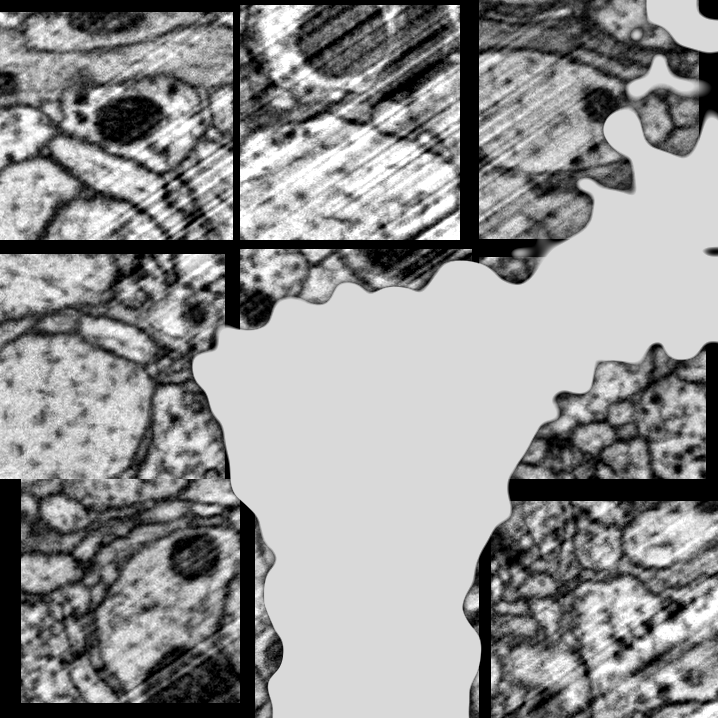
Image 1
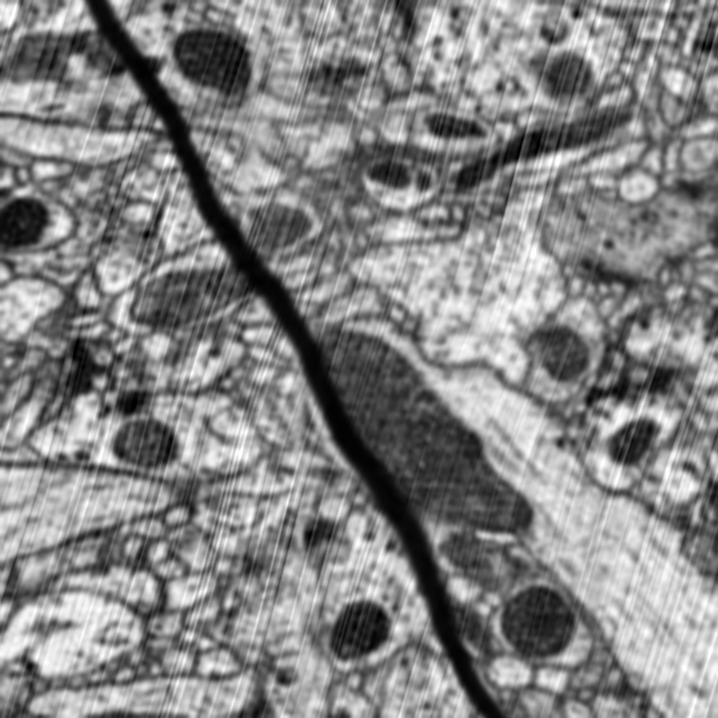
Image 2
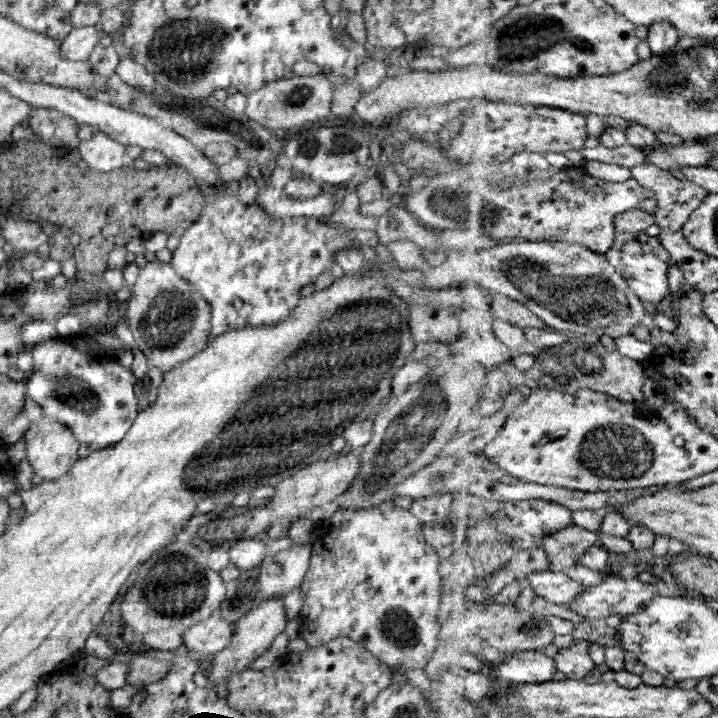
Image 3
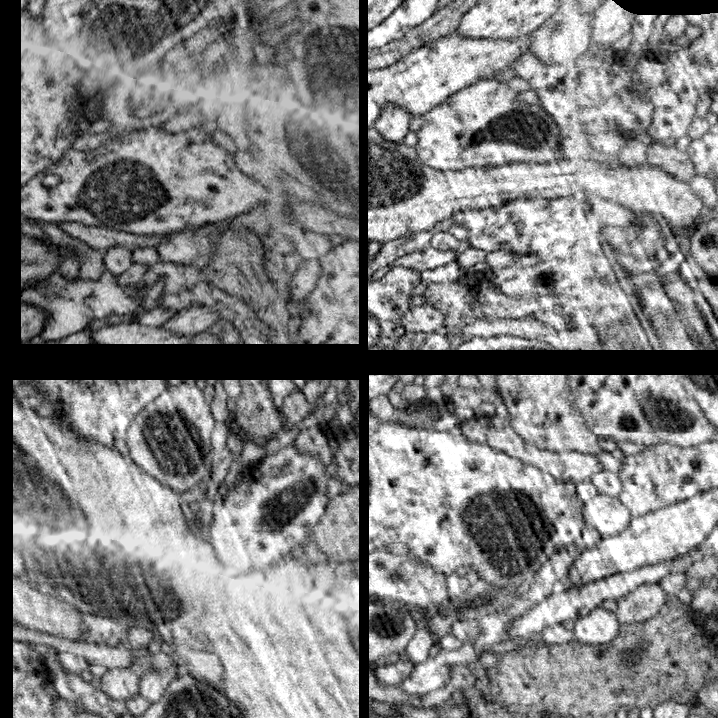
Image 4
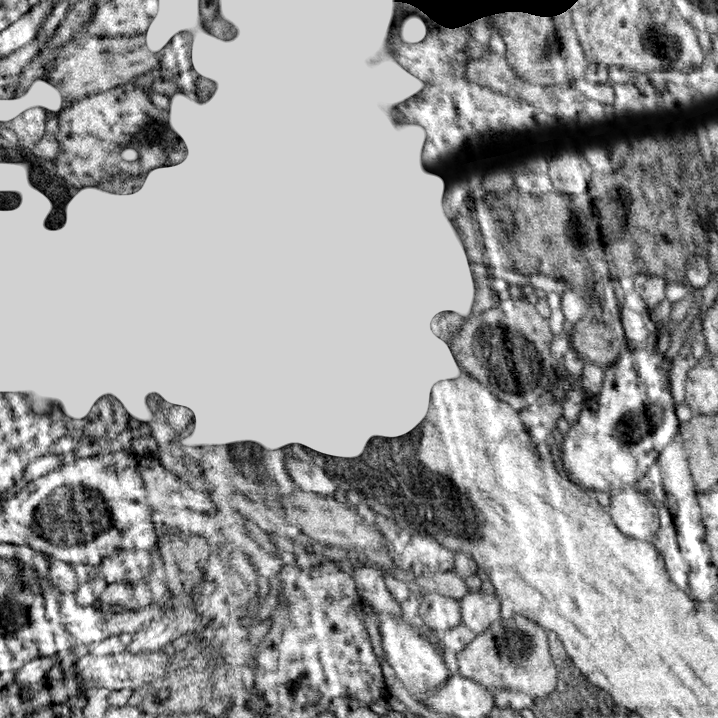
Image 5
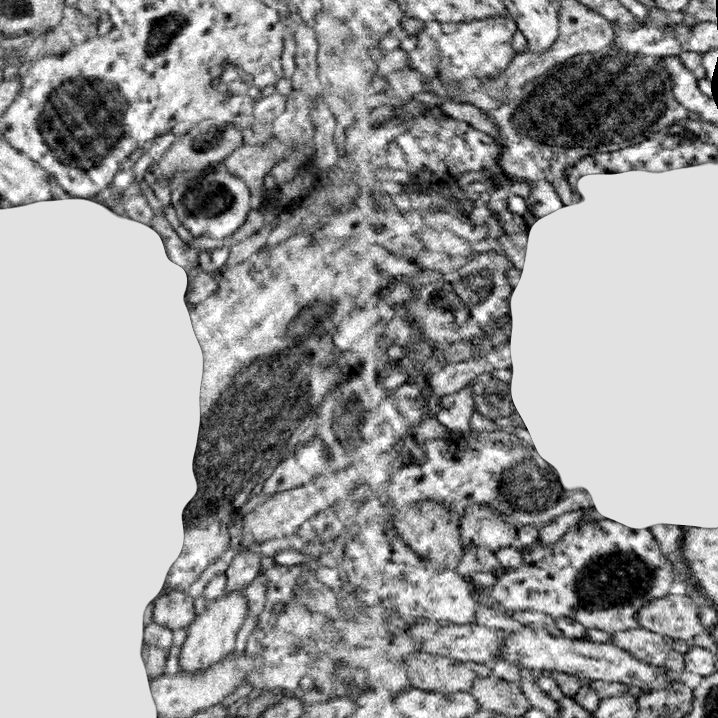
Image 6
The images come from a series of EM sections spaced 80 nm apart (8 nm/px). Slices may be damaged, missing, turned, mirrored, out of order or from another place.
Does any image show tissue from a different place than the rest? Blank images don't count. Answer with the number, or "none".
1

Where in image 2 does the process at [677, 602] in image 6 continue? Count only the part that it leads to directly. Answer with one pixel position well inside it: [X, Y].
[31, 572]

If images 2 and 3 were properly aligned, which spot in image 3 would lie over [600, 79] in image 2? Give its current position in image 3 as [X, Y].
[145, 49]

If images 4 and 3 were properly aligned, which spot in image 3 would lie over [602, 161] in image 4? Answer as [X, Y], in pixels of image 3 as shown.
[454, 64]

